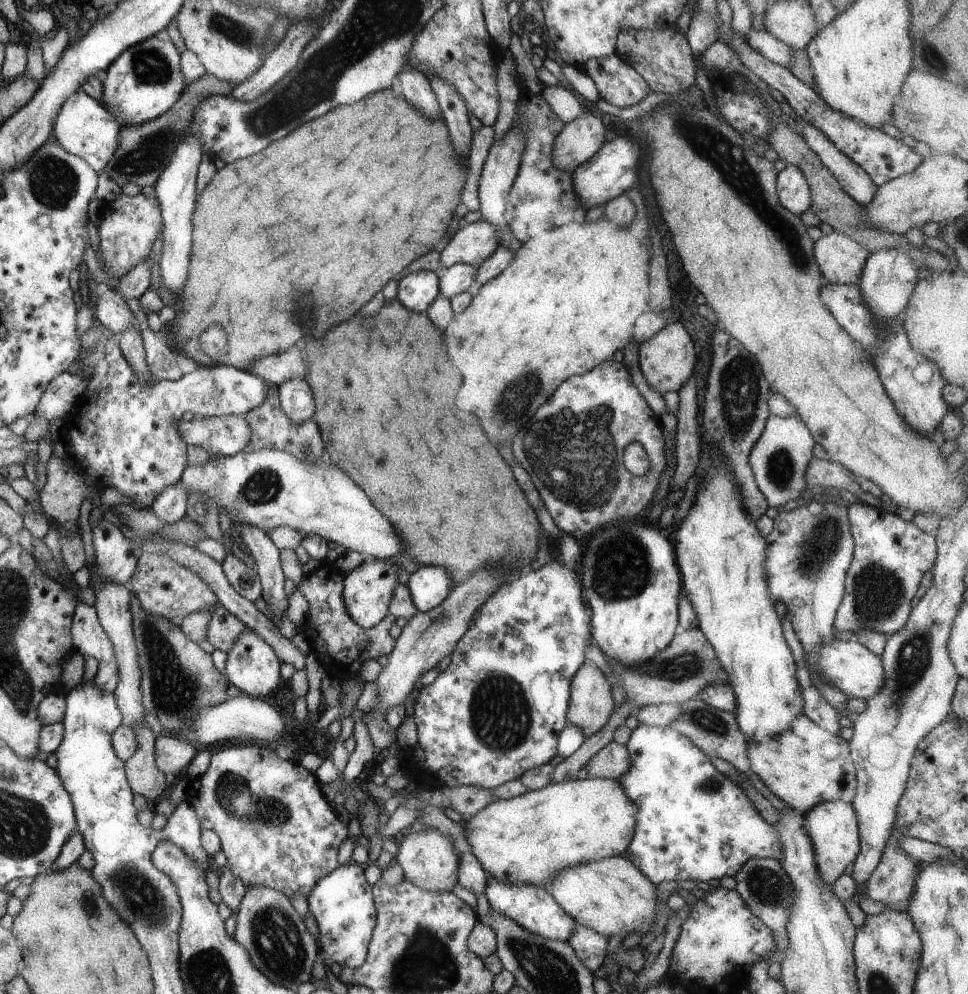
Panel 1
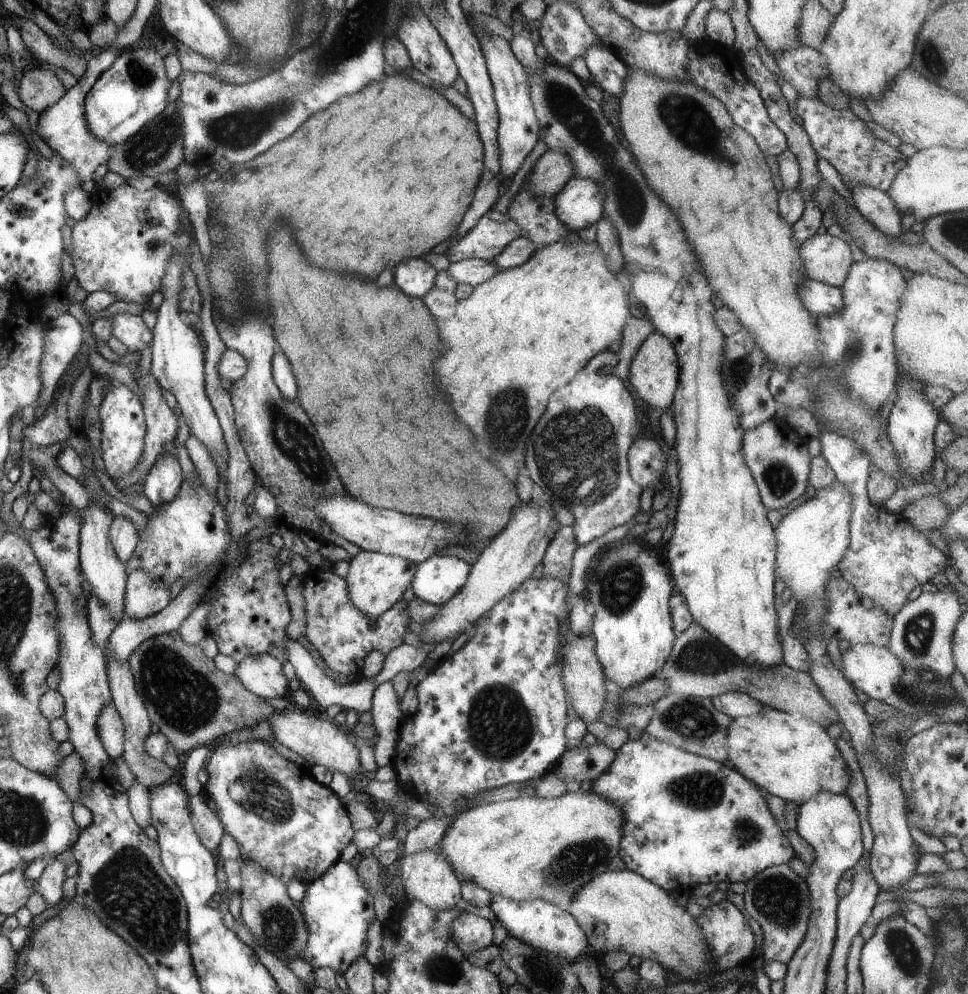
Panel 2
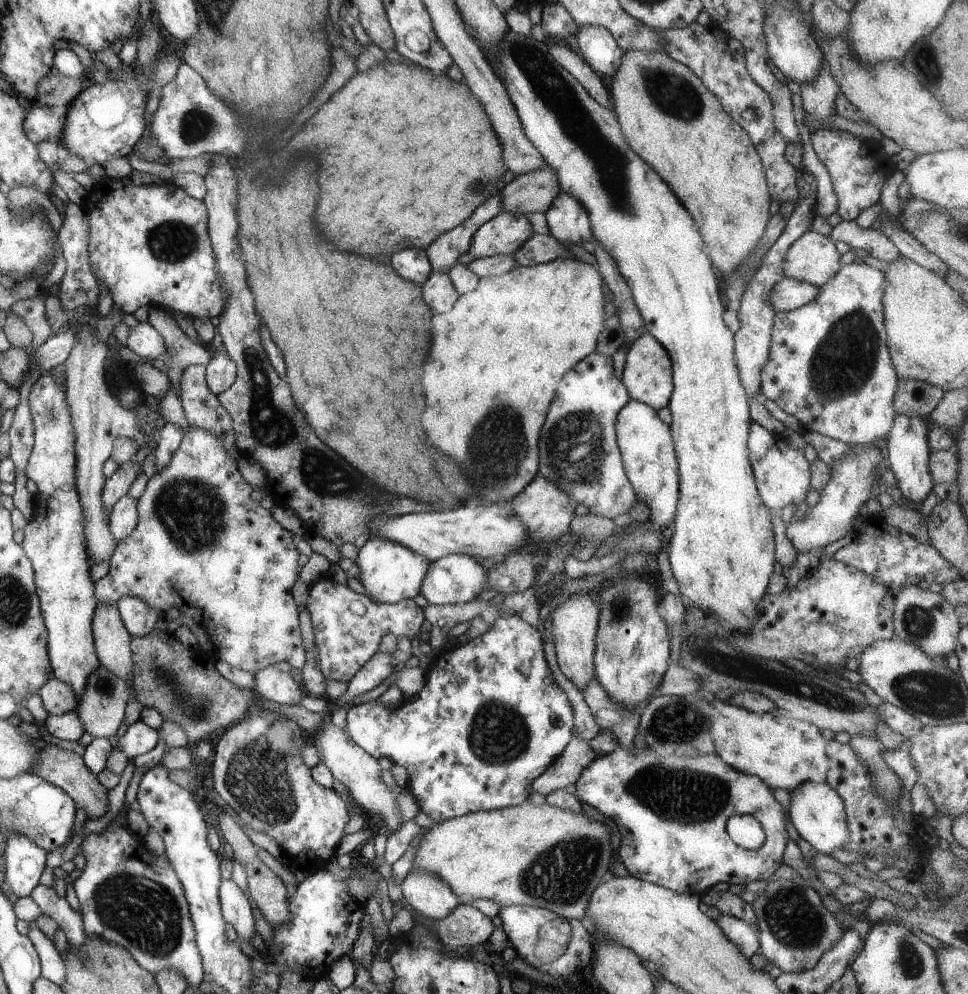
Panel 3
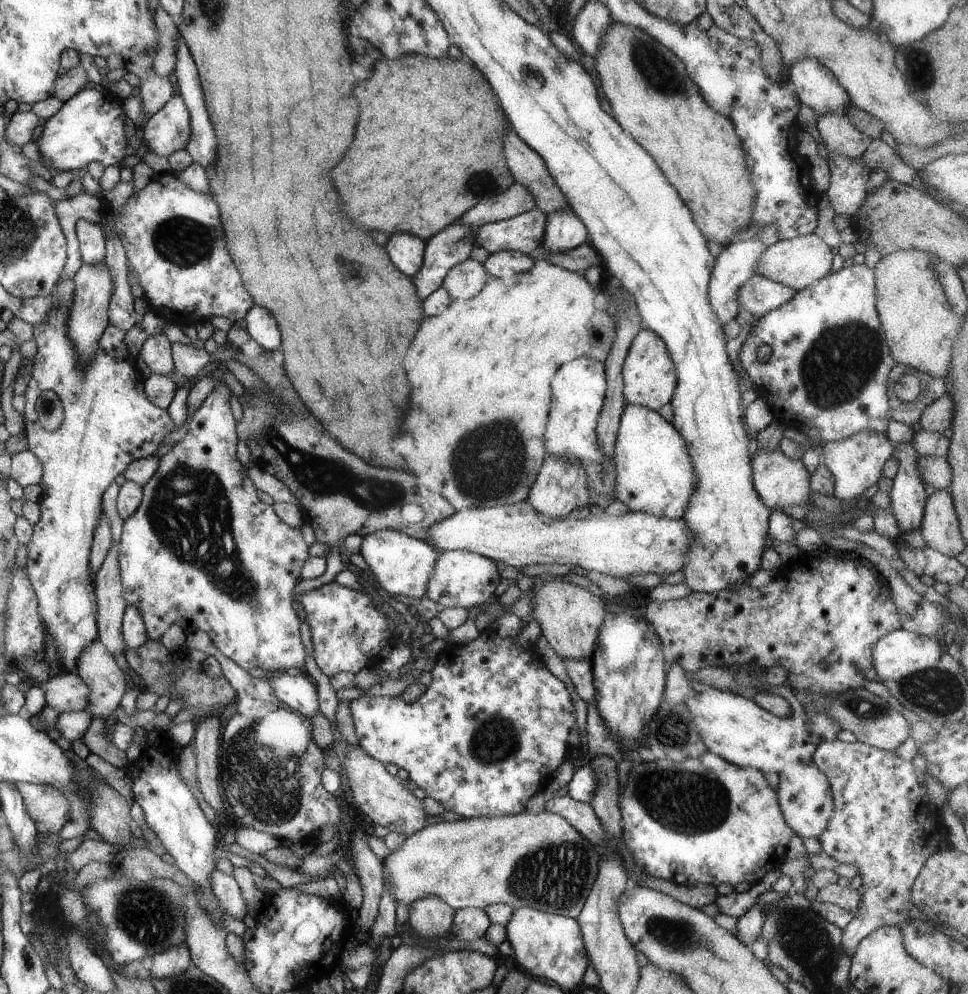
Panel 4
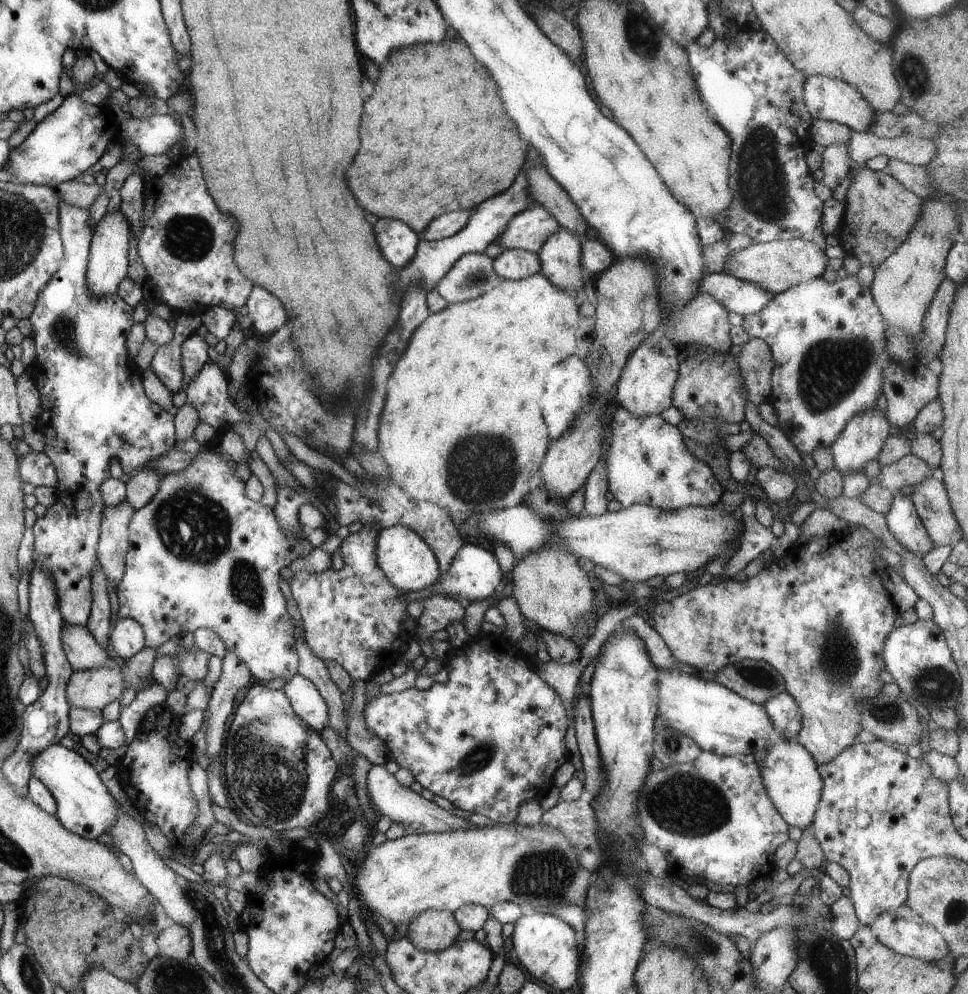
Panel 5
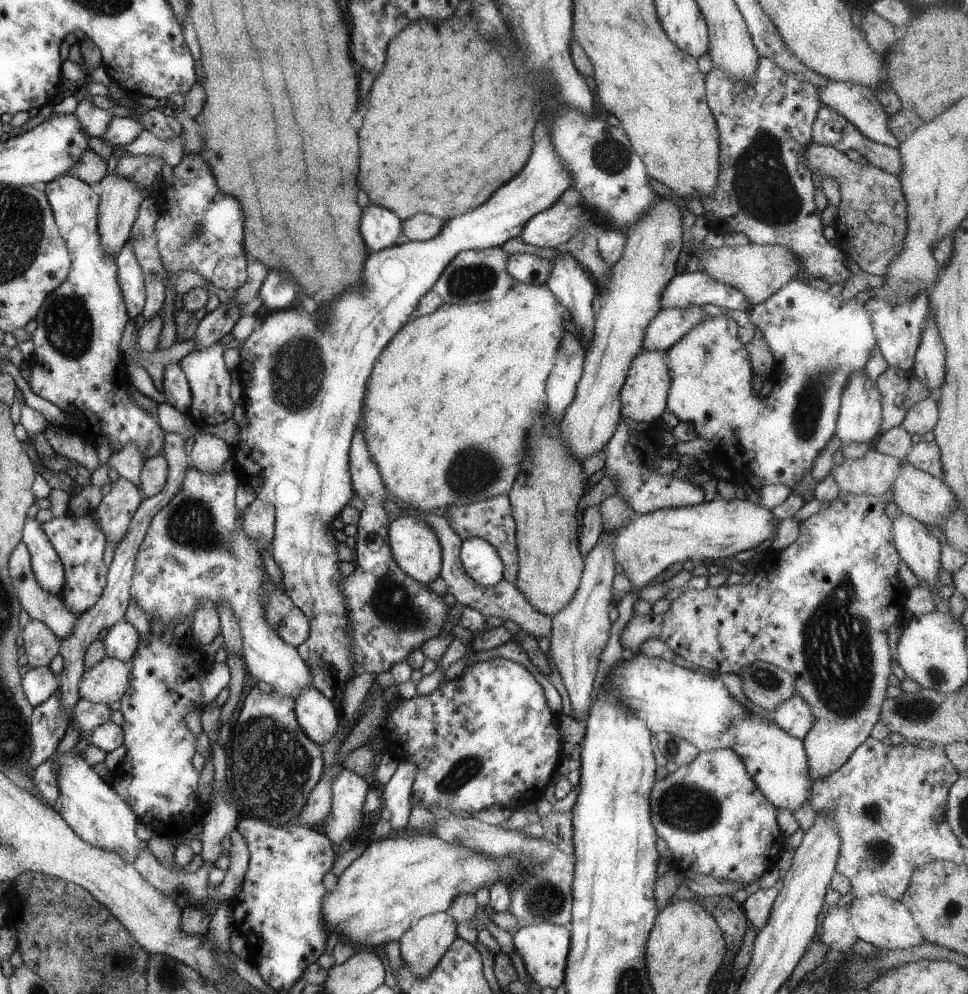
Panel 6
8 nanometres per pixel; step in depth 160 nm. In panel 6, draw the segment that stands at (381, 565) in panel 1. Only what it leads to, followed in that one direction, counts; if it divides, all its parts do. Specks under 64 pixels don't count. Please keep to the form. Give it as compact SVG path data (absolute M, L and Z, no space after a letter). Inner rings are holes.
M405 515L391 520L388 530L389 545L397 565L410 578L429 585L441 576L443 554L440 541L434 529L423 516Z

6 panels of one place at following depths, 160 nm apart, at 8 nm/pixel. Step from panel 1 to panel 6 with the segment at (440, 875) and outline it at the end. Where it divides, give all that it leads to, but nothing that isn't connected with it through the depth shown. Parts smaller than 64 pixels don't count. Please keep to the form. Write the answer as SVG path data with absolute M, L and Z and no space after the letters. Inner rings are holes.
M447 911L417 920L400 937L400 954L416 976L426 978L456 940L455 918Z

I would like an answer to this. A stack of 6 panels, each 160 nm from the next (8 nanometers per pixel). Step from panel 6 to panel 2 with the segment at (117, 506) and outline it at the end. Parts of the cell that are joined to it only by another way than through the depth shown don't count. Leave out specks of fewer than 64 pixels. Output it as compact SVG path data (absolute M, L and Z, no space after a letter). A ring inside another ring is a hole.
M104 654L105 662L107 663L107 677L110 682L110 689L112 698L114 698L114 704L116 710L120 713L122 722L125 726L125 741L123 746L123 759L128 763L130 770L134 773L136 779L138 779L146 788L150 788L154 785L161 785L172 776L174 776L174 769L168 767L163 760L156 760L151 757L144 748L145 738L152 733L150 727L152 722L148 716L144 701L140 698L138 691L136 690L135 678L130 668L130 665L124 661L117 661L112 657L108 657L108 654Z

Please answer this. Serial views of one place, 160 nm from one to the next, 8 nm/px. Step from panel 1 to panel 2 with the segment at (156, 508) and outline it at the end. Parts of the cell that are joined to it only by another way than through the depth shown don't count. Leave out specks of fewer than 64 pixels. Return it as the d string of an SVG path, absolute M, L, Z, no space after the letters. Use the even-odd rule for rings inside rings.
M164 453L147 472L143 493L155 507L159 507L177 497L183 479L178 459Z

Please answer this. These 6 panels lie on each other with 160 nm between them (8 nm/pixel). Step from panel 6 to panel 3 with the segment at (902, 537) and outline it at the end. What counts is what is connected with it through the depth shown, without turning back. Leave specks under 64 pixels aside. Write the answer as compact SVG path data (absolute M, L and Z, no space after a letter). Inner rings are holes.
M897 414L887 436L889 468L896 477L896 486L911 505L922 505L934 486L928 466L932 450L927 441L927 434L931 426L927 418Z

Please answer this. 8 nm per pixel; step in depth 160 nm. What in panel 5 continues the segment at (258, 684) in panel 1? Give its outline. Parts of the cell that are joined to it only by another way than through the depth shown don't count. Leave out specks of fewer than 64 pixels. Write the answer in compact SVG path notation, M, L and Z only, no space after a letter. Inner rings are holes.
M294 675L283 689L290 699L292 708L317 733L329 726L329 708L318 689L302 675Z

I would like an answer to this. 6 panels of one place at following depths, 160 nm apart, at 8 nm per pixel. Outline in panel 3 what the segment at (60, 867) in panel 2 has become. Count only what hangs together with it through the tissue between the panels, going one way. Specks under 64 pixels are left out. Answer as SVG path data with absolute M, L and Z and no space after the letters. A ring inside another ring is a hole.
M38 884L29 896L40 906L42 915L49 916L58 923L68 944L78 948L85 943L87 936L83 929L81 913L72 909L65 898L58 897L54 888Z

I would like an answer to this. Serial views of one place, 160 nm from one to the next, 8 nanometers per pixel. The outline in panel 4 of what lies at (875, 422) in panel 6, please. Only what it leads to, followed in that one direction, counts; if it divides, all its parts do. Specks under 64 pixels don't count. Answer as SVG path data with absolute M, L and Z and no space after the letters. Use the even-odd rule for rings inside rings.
M860 431L843 441L824 443L822 462L835 478L834 496L848 502L858 499L864 490L876 484L883 476L884 463L893 456L894 445L884 433L876 431Z

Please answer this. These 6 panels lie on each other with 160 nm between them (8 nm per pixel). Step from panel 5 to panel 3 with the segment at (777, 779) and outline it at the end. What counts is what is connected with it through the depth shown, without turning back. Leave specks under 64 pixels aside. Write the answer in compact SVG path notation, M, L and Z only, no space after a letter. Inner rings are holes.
M806 781L789 793L790 808L786 812L801 838L811 844L817 852L828 855L834 850L843 849L849 837L849 830L845 806L840 795L826 781Z

